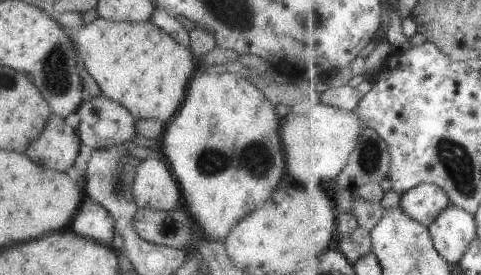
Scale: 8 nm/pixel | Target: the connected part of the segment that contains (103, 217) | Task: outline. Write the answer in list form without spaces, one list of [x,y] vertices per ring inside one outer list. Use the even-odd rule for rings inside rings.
[[[86,194],[83,195],[68,228],[77,235],[109,247],[115,233],[114,219],[110,213]]]

